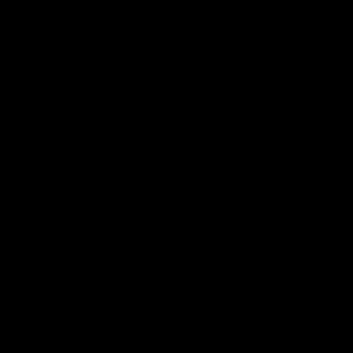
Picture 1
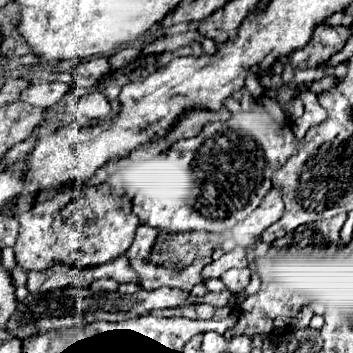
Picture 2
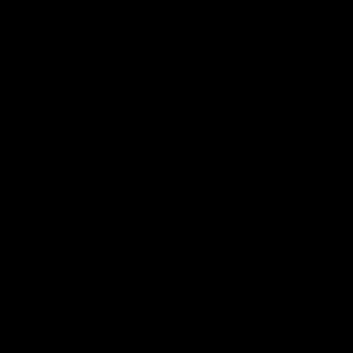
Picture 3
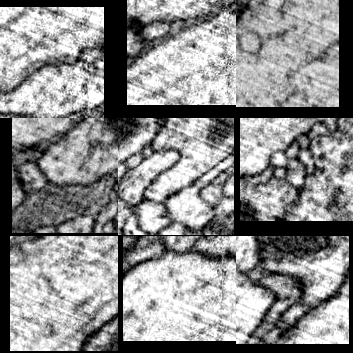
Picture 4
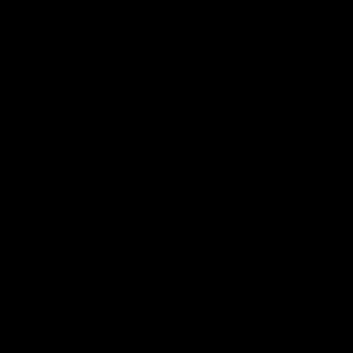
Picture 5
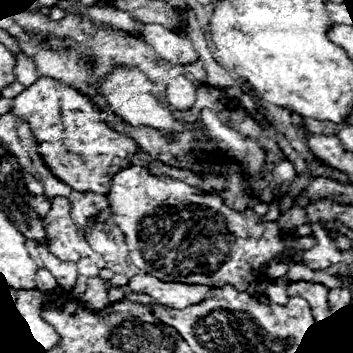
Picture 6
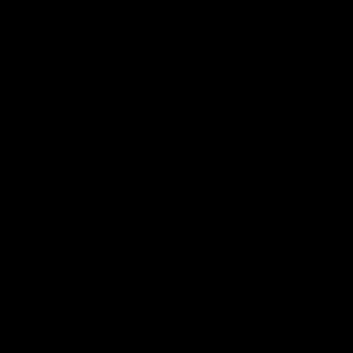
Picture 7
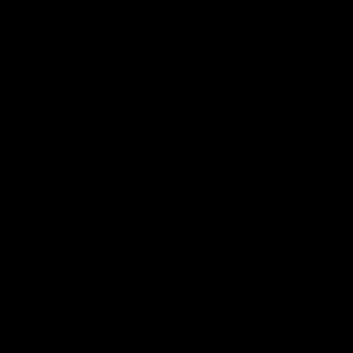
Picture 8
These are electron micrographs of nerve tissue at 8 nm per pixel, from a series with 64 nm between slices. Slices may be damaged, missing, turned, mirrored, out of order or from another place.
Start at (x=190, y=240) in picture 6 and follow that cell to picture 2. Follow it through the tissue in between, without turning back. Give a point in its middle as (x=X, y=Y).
(x=209, y=183)

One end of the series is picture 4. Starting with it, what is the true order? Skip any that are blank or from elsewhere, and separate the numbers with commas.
4, 2, 6

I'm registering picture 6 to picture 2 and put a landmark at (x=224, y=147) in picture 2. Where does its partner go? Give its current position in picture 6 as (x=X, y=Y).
(x=204, y=227)

